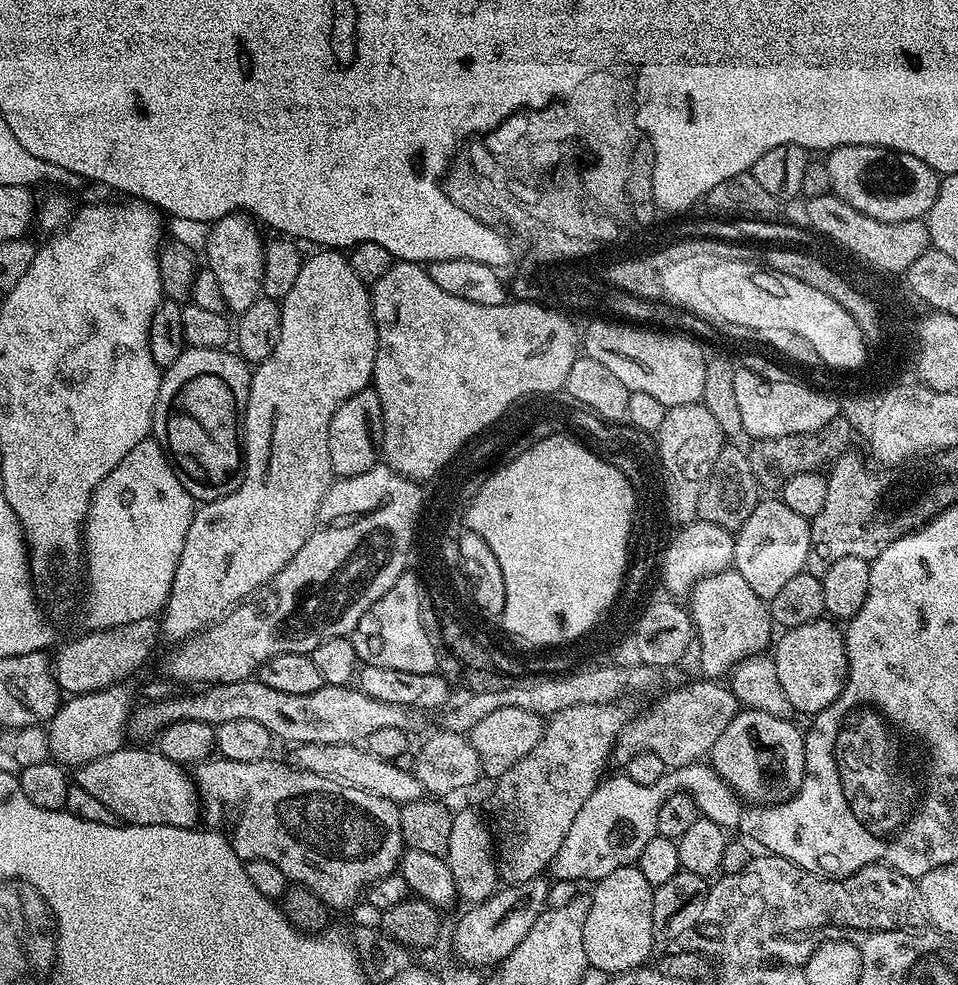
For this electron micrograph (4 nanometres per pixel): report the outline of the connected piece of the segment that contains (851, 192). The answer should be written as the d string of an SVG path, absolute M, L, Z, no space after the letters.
M851 144L833 148L826 163L832 183L831 191L854 210L882 222L906 222L927 217L934 198L938 198L941 177L918 158L890 148L869 144Z

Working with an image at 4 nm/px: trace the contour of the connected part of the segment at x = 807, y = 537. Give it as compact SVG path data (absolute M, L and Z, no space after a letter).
M779 498L761 499L754 514L735 533L736 556L734 570L746 578L750 590L765 602L770 602L794 574L809 567L808 555L812 549L812 525L809 517L795 513Z

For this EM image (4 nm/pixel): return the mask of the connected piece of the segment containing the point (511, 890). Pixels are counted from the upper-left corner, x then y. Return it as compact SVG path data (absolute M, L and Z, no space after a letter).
M537 878L521 884L510 884L492 893L483 904L473 904L468 913L456 924L456 933L452 936L452 944L456 948L464 948L463 963L469 966L480 964L499 965L530 934L530 926L538 922L538 918L548 908L549 881Z

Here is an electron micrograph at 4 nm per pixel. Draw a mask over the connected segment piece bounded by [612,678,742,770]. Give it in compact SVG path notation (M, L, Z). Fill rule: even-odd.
M696 678L693 684L684 684L668 692L641 720L633 719L623 730L612 748L612 760L623 766L634 754L649 752L662 758L665 769L699 764L711 753L714 742L722 738L722 730L734 722L742 705L731 687L712 678Z

